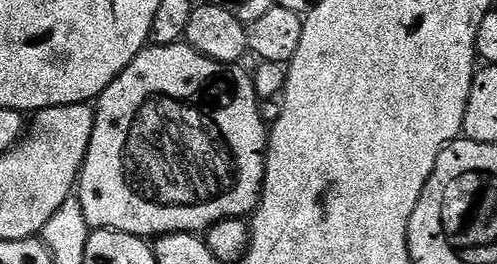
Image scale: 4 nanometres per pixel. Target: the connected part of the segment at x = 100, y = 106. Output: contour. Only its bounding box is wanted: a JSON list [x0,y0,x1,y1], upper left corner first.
[77,43,258,239]

